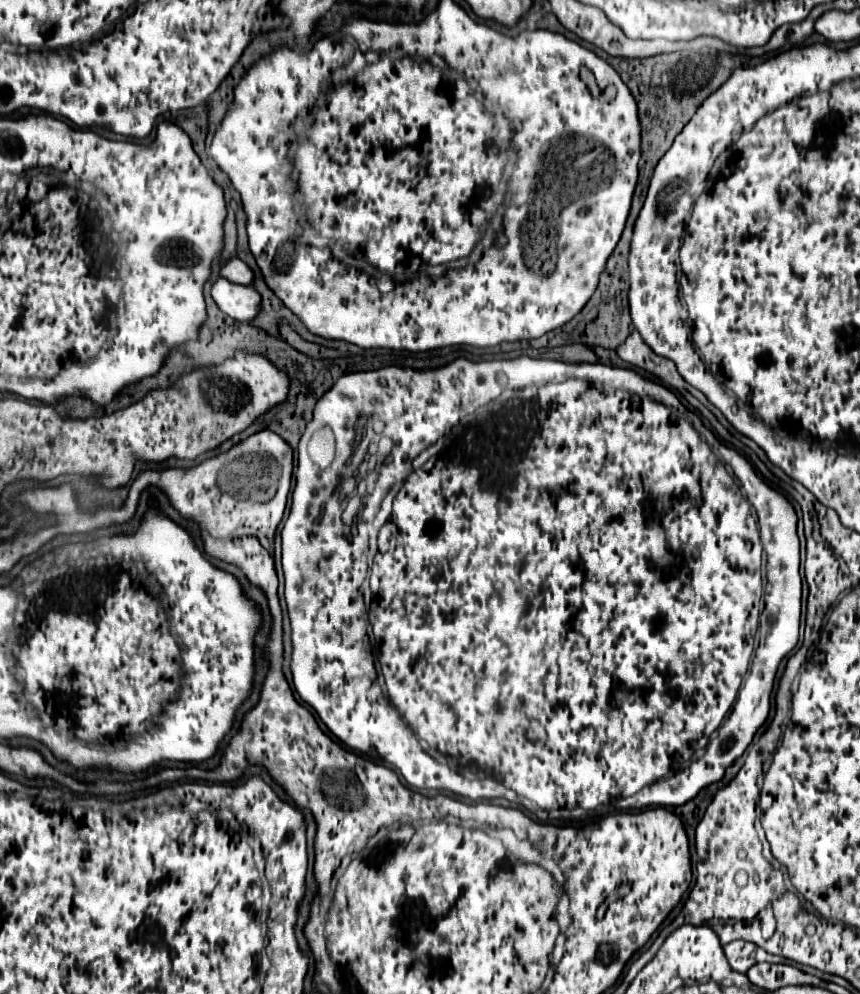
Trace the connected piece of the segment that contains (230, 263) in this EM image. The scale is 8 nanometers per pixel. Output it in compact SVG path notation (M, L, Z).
M233 256L233 258L229 258L225 264L221 264L219 274L221 274L223 278L235 282L235 284L245 284L245 286L249 286L251 280L253 280L253 272L251 272L249 266L247 266L243 260L239 260L237 256Z

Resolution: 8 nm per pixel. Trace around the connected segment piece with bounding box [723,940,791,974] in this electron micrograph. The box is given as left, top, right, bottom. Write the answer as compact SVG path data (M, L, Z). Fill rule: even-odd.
M733 940L729 944L723 946L725 950L725 956L727 956L727 962L729 966L735 970L735 972L741 972L745 974L753 964L759 964L759 962L791 962L791 960L785 960L781 956L773 956L773 954L767 954L765 950L757 948L755 944L751 942L745 942L745 940Z

